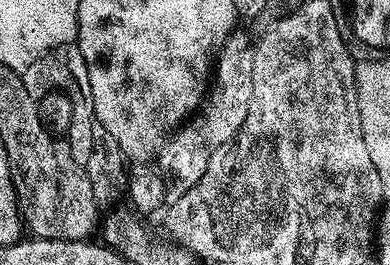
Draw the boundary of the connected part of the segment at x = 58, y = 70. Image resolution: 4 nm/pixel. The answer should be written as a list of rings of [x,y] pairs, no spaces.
[[[69,43],[52,49],[22,70],[22,80],[25,91],[33,99],[39,99],[48,93],[65,93],[67,95],[72,104],[72,114],[66,140],[74,157],[74,163],[87,166],[90,151],[94,151],[94,127],[98,122],[94,111],[94,99],[90,91],[88,72],[79,48],[75,44]]]

